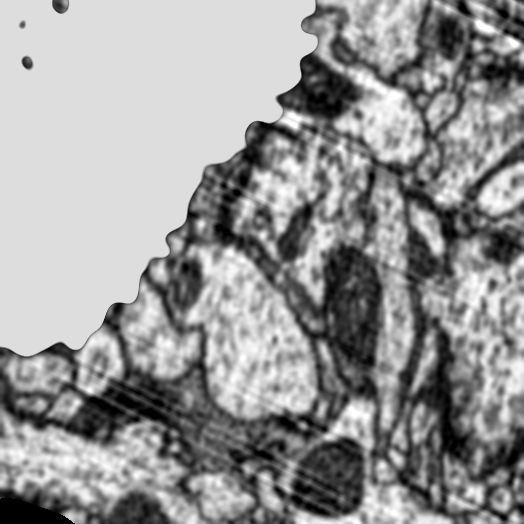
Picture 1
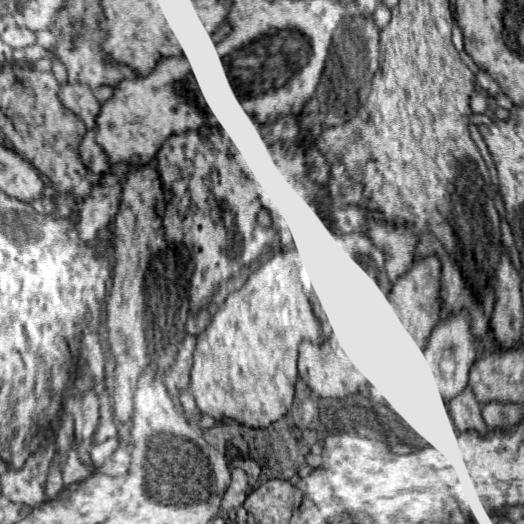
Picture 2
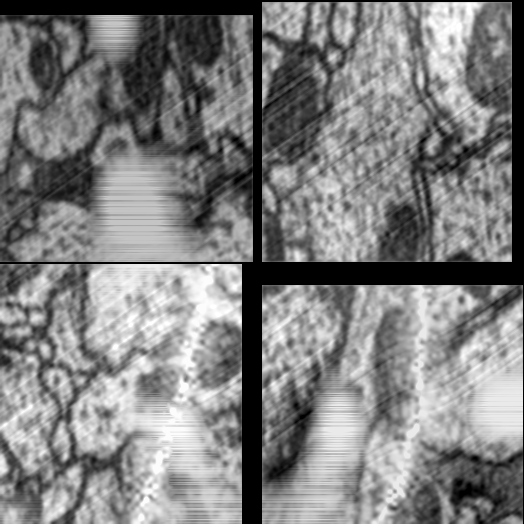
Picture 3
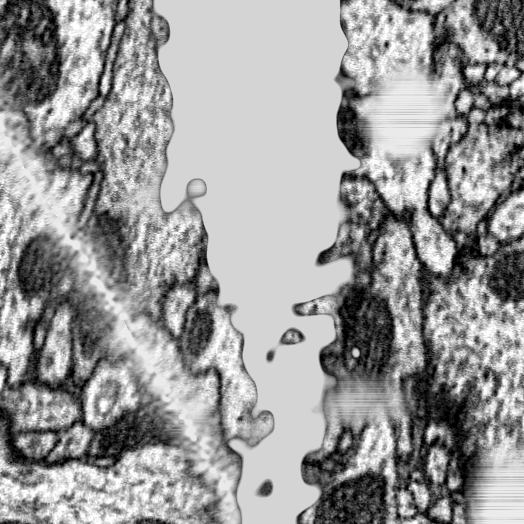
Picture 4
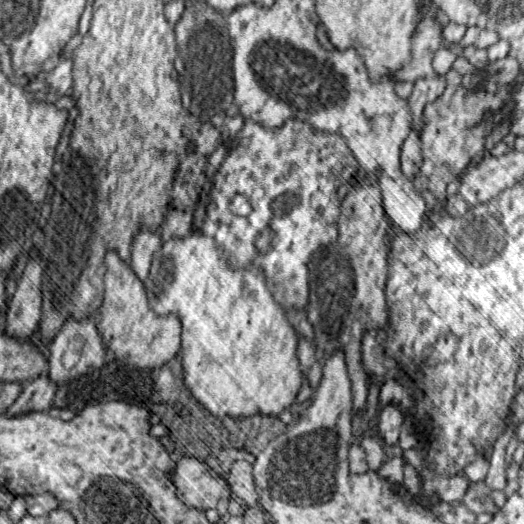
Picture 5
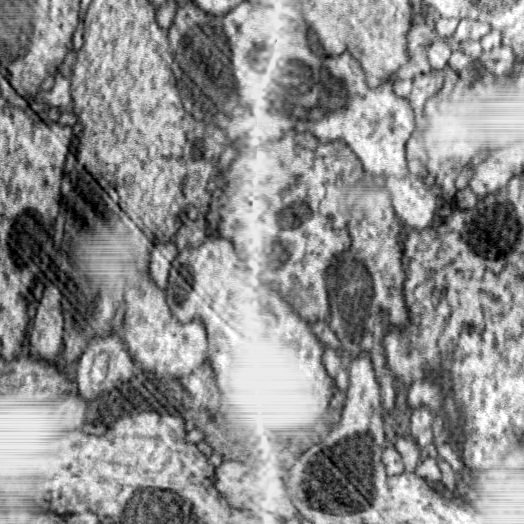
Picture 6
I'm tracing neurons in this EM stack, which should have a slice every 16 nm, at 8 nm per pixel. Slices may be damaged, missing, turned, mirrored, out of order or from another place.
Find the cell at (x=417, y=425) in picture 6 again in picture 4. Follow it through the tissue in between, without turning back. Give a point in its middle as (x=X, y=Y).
(x=436, y=460)

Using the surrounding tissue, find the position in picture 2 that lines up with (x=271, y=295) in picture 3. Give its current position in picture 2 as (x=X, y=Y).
(x=35, y=247)

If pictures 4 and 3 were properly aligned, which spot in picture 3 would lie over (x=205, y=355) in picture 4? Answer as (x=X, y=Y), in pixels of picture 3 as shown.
(x=33, y=89)

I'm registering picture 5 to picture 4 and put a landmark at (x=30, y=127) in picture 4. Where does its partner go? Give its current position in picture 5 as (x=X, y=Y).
(x=10, y=59)

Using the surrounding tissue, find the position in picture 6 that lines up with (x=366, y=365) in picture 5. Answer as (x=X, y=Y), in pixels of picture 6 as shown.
(x=392, y=367)

